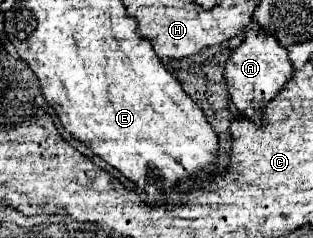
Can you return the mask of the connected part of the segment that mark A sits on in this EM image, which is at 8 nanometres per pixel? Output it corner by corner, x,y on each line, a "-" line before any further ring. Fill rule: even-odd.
249,28
245,40
231,52
223,76
235,108
251,122
261,124
261,106
275,98
283,84
289,82
289,78
293,76
293,66
287,56
287,50
279,44
275,36
269,36
269,32
261,32
261,28

